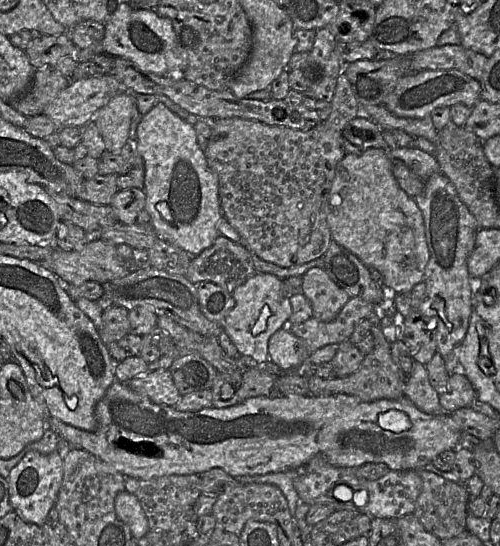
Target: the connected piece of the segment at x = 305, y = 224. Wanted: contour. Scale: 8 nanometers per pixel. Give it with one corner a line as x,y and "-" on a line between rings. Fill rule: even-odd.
343,71
336,78
330,103
329,117
307,131
242,118
212,121
213,129
204,153
209,168
218,178
223,218
239,234
241,245
251,254
280,267
302,265
321,258
333,240
324,213
324,194
335,176
337,164
346,155
342,147
342,131
357,117
359,109

